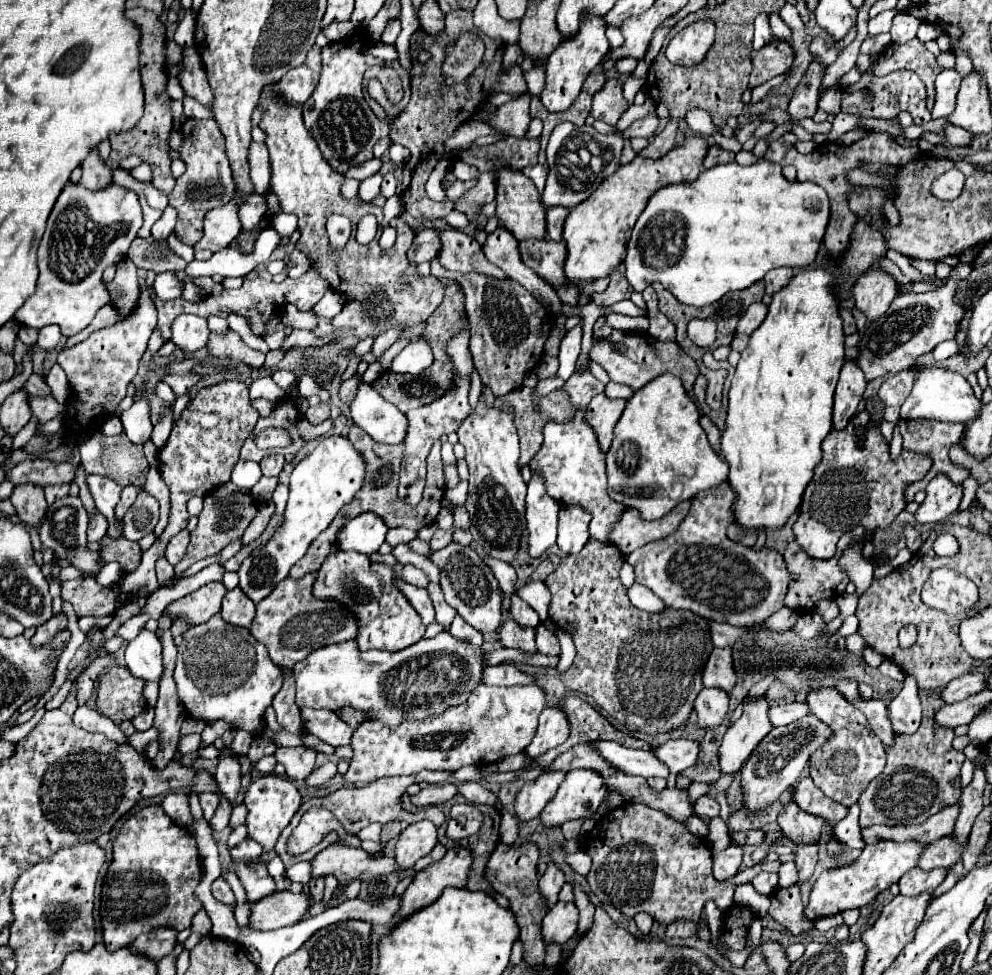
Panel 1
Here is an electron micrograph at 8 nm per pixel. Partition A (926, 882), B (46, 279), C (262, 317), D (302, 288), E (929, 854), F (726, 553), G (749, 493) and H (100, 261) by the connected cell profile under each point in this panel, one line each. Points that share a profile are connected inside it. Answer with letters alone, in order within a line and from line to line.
A
B H
C D
E
F
G

